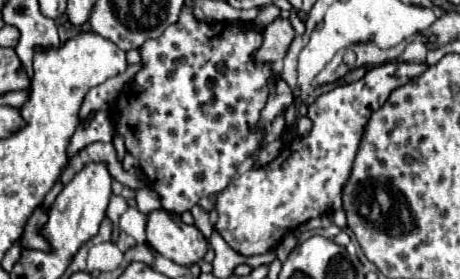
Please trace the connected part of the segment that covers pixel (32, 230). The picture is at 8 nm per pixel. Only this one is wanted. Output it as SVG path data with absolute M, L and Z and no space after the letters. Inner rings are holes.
M39 205L33 215L29 217L25 229L23 229L23 235L21 235L21 247L23 249L37 249L37 251L51 251L51 245L49 241L43 237L41 229L45 227L45 221L49 219L47 215L47 209L43 205Z

